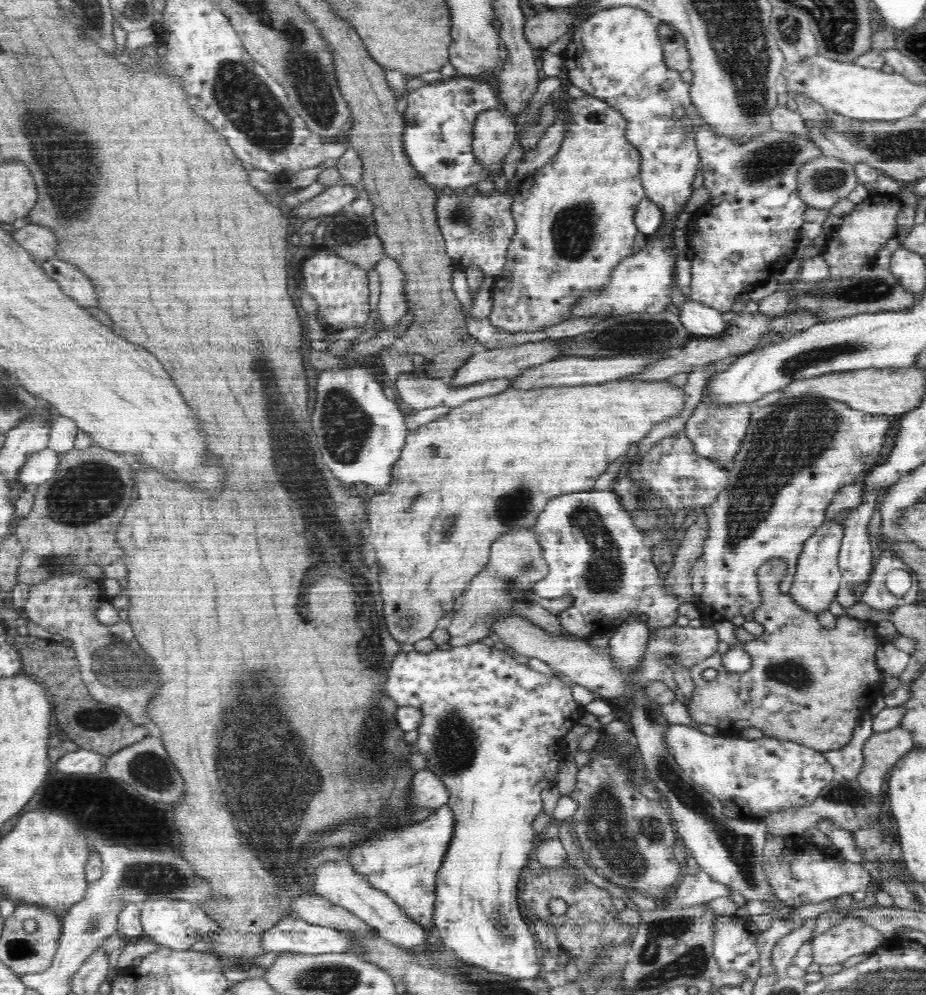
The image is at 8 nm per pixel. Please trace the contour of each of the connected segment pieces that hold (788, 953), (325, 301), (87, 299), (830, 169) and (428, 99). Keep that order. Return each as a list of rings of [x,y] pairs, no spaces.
[[[801,926],[798,929],[792,930],[792,932],[783,936],[782,939],[776,942],[772,950],[772,966],[774,966],[774,972],[781,978],[786,976],[786,970],[788,966],[793,964],[793,958],[799,952],[804,942],[811,941],[814,937],[814,929],[805,928]]]
[[[316,248],[312,256],[300,262],[301,276],[305,289],[318,304],[317,319],[328,333],[335,333],[345,328],[358,328],[365,325],[370,314],[368,298],[368,276],[364,269],[340,258],[334,251]]]
[[[56,256],[42,263],[44,272],[59,284],[60,290],[72,297],[82,308],[94,306],[98,308],[98,292],[94,292],[94,286],[78,268],[68,264]]]
[[[818,156],[798,172],[797,194],[812,208],[830,209],[854,192],[858,176],[854,165],[834,156]]]
[[[453,76],[432,82],[405,94],[407,109],[402,114],[405,120],[403,146],[412,168],[418,171],[430,186],[450,186],[456,190],[471,186],[480,180],[492,180],[481,161],[473,155],[474,120],[487,109],[503,110],[496,90],[488,81],[467,76]]]

